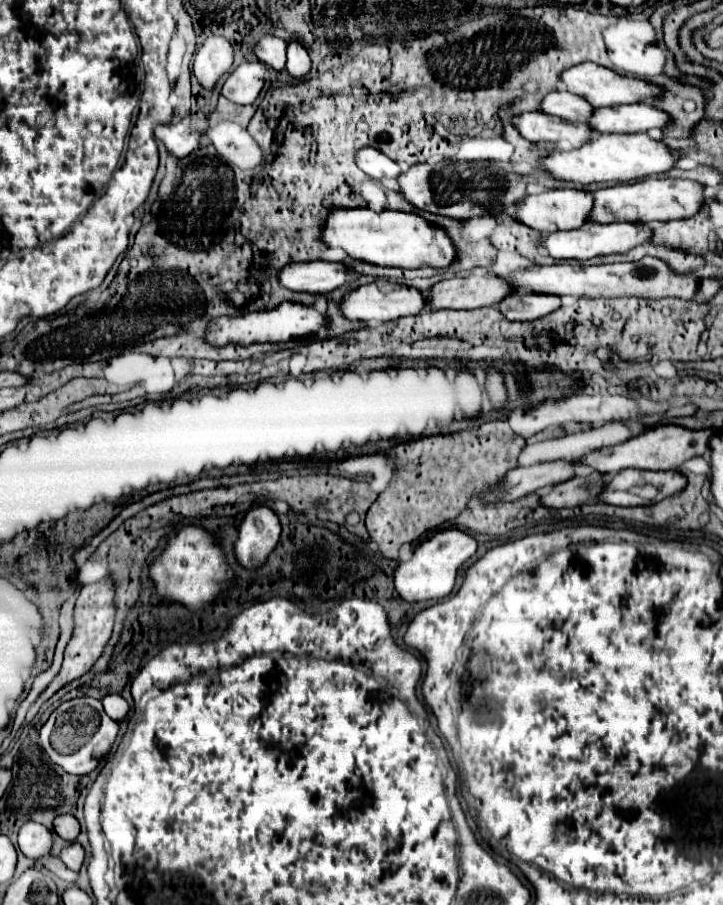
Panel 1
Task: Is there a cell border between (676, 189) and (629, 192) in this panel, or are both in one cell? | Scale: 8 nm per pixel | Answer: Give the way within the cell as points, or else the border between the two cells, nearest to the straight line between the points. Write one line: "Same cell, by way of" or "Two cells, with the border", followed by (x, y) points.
Same cell, by way of (653, 193)

